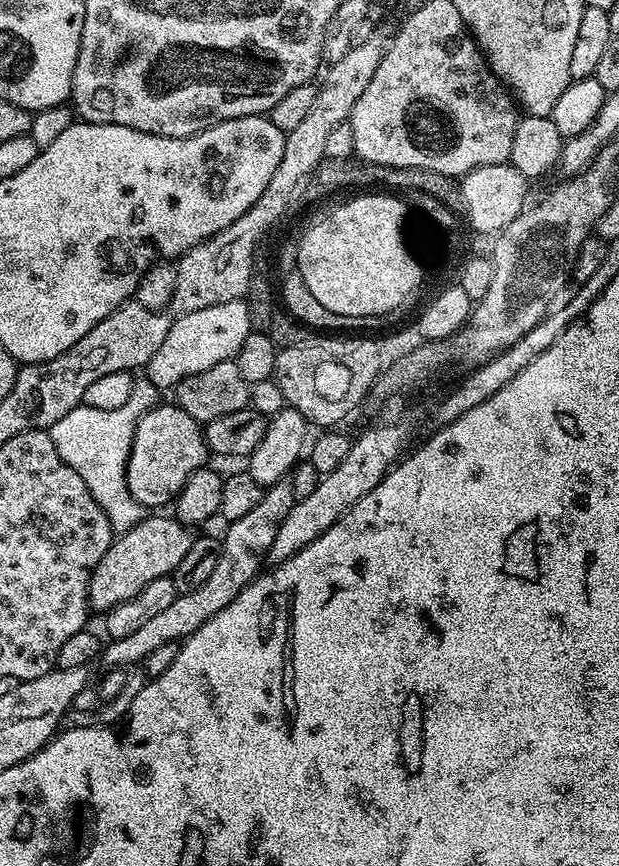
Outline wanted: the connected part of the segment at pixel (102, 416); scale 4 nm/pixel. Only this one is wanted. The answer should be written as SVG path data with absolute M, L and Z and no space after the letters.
M81 406L70 410L66 418L58 418L50 435L62 462L78 470L78 478L86 482L86 490L94 494L94 502L102 506L117 533L128 532L146 515L146 509L130 494L128 489L128 459L136 428L112 428L108 410Z

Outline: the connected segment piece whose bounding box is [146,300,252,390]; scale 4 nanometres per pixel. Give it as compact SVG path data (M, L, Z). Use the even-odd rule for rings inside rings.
M244 300L222 302L218 306L206 306L206 310L194 310L194 314L175 317L170 334L158 346L158 354L146 365L146 376L160 390L175 389L179 380L235 358L251 331L250 310Z

